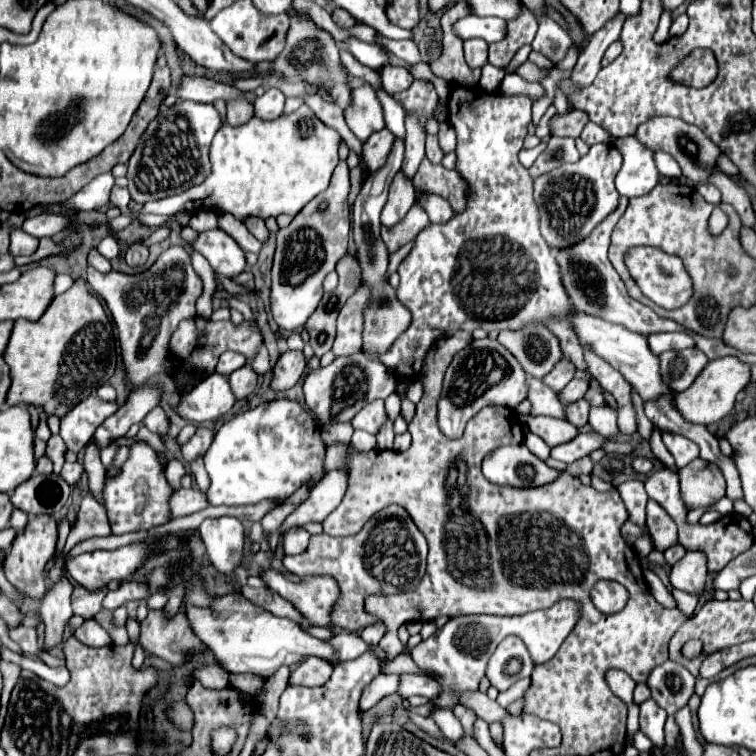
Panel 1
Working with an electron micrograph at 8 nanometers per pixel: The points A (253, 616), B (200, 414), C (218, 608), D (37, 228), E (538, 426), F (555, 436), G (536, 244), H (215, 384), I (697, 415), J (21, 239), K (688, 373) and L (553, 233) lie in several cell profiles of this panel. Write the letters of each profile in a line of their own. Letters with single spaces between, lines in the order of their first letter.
A C
B H
D
E F
G
I
J
K
L

